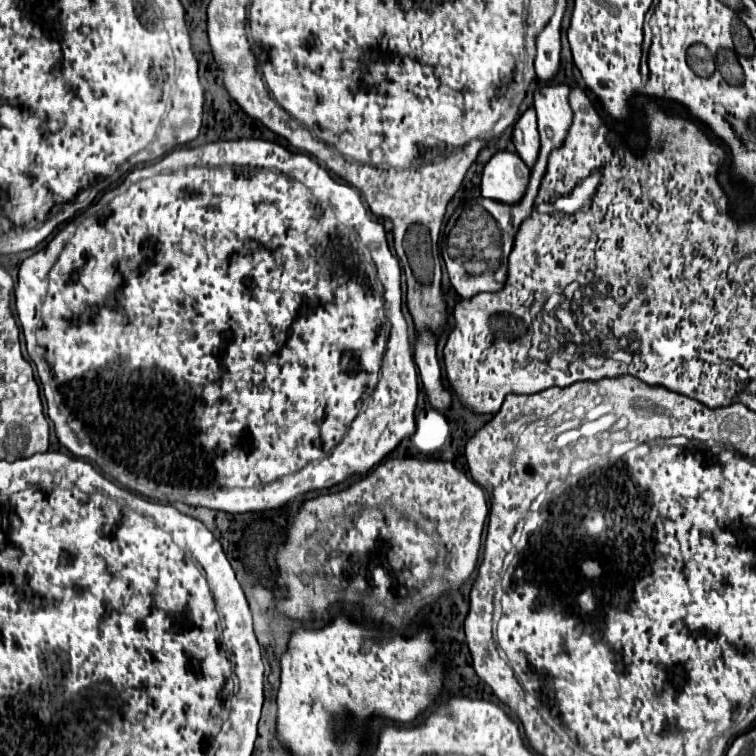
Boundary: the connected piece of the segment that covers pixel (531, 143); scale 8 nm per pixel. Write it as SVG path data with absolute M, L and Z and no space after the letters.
M532 106L514 124L512 142L516 146L518 156L528 166L534 164L534 156L538 156L538 130L536 130L536 112Z

